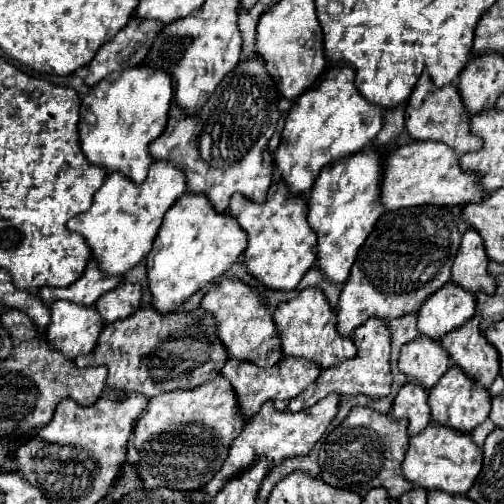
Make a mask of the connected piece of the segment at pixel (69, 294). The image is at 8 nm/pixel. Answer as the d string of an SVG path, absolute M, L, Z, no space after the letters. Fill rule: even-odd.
M90 259L84 275L64 287L64 289L52 289L52 287L42 287L40 289L40 299L44 303L50 303L52 299L58 301L58 299L66 299L66 301L72 301L72 303L78 303L78 305L94 305L104 293L112 291L118 283L120 283L122 277L112 277L112 275L104 275L98 267L98 263L94 259ZM54 293L54 295L52 295Z

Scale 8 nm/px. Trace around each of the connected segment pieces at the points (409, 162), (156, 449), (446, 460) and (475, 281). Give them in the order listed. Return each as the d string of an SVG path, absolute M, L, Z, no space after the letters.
M412 141L402 145L384 159L384 167L380 201L388 211L416 205L468 205L488 197L478 185L478 175L462 171L454 149L440 141Z
M222 375L214 377L208 383L202 383L196 389L190 391L170 391L156 395L148 401L142 417L138 419L134 433L128 443L128 461L136 465L140 471L140 477L144 481L144 487L152 491L154 487L170 487L174 491L196 491L202 489L214 473L218 473L224 465L224 459L228 457L228 449L236 435L244 429L248 419L244 419L240 405L236 401L234 389L230 387L230 381Z
M430 423L422 433L410 439L402 471L406 479L426 489L442 489L448 493L466 493L482 469L482 449L472 441L470 433L460 433L442 423Z
M468 229L452 265L452 281L470 291L486 291L494 295L496 279L488 273L488 255L478 231Z

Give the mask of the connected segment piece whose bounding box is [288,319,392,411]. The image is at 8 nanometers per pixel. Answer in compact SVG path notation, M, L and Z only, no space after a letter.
M368 319L362 327L358 327L358 331L354 331L354 343L358 347L356 357L344 361L344 363L336 363L334 367L328 367L320 373L320 377L310 383L310 387L306 387L306 391L302 391L298 397L294 397L288 405L290 411L302 411L312 407L314 403L318 403L322 397L330 395L330 393L338 393L340 397L354 397L358 393L370 395L374 399L386 397L390 393L390 385L392 385L392 373L390 373L390 329L386 327L386 321L382 319Z

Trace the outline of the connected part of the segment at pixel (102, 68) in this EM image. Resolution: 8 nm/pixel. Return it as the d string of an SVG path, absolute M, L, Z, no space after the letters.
M130 19L122 31L98 49L90 63L92 73L84 81L92 87L92 83L98 83L112 71L124 71L140 65L162 27L164 23L152 19Z

